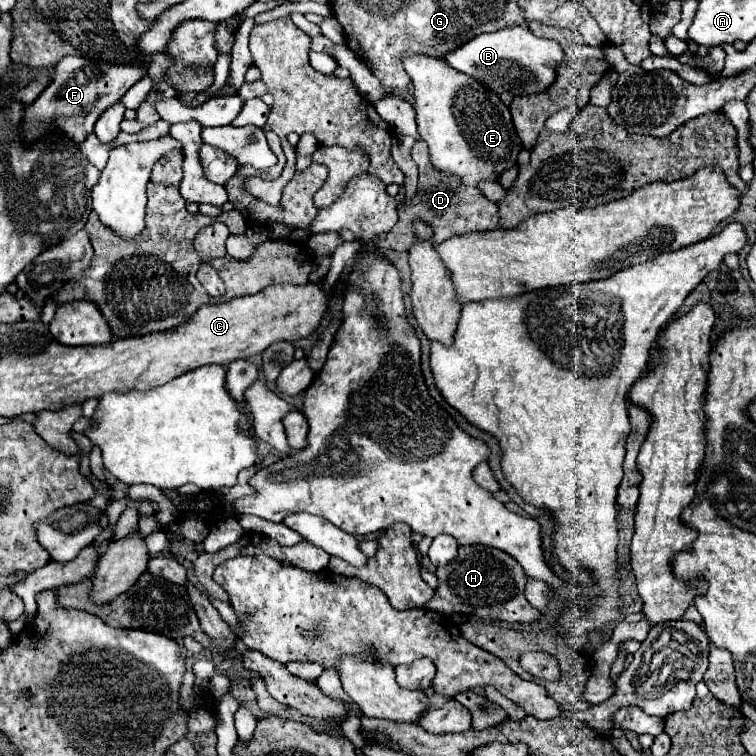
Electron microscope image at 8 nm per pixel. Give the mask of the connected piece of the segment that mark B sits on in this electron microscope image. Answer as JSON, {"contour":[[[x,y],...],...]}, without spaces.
{"contour":[[[506,27],[496,33],[484,33],[448,53],[446,63],[456,71],[478,79],[482,85],[492,89],[494,93],[512,93],[514,97],[528,93],[542,93],[556,81],[556,67],[564,59],[562,47],[552,39],[536,37],[526,27]]]}

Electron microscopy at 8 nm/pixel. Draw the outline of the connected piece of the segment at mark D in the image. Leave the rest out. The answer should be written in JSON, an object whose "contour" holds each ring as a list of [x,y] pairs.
{"contour":[[[416,141],[416,145],[412,147],[412,159],[416,161],[420,175],[418,175],[418,195],[414,197],[414,201],[404,201],[398,209],[400,219],[396,223],[396,227],[386,233],[380,235],[380,249],[384,251],[408,251],[408,247],[412,245],[412,237],[414,237],[414,229],[412,223],[416,219],[422,219],[426,223],[430,223],[434,227],[434,241],[442,243],[446,239],[450,239],[452,235],[462,235],[462,233],[474,233],[474,231],[494,231],[500,229],[500,215],[498,215],[498,205],[488,201],[480,189],[476,187],[464,187],[456,177],[446,175],[438,169],[432,167],[430,159],[428,159],[428,149],[424,141]]]}

